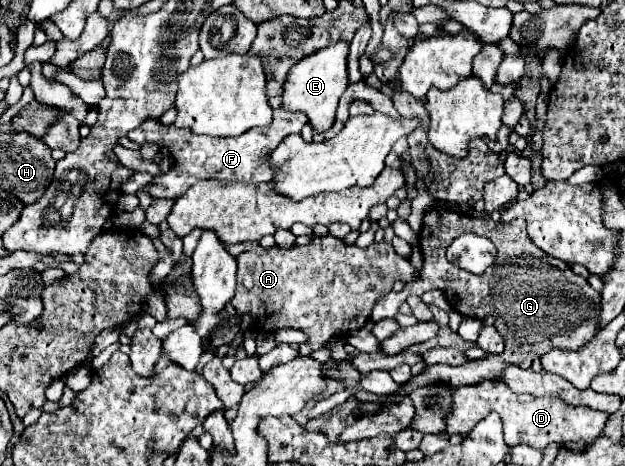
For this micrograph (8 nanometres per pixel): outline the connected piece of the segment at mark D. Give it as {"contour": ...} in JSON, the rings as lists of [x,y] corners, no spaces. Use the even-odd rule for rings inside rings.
{"contour":[[[485,380],[481,384],[461,386],[455,390],[455,396],[451,402],[451,412],[447,412],[445,432],[465,436],[473,430],[473,426],[477,422],[481,422],[491,412],[497,412],[501,416],[503,428],[505,428],[505,442],[509,446],[527,444],[537,450],[547,448],[547,444],[551,444],[551,442],[571,442],[571,440],[593,442],[601,434],[601,430],[609,418],[609,414],[599,412],[599,410],[591,410],[591,408],[583,408],[583,406],[573,408],[557,398],[533,398],[529,394],[515,394],[503,382]]]}

